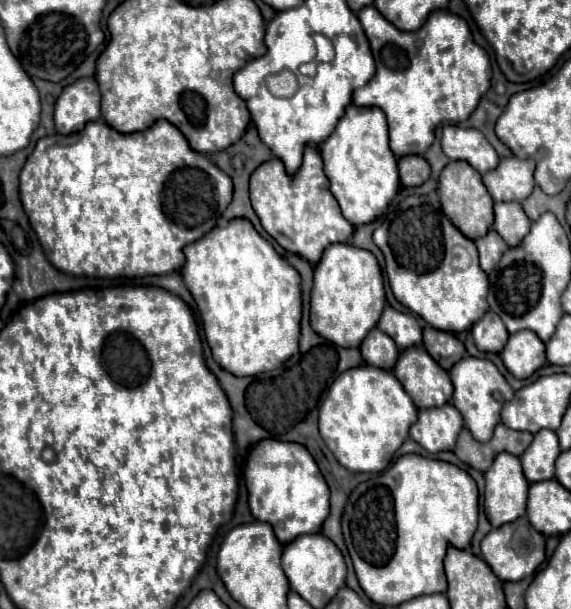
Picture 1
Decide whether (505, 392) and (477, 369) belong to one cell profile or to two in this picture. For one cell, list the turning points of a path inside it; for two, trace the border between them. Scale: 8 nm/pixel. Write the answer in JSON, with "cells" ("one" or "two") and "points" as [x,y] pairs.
{"cells":"one","points":[[477,374]]}

